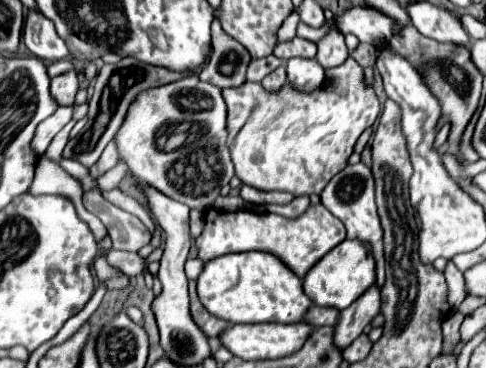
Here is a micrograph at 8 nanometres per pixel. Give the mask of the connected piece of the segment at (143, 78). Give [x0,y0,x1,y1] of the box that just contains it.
[62,58,184,168]

